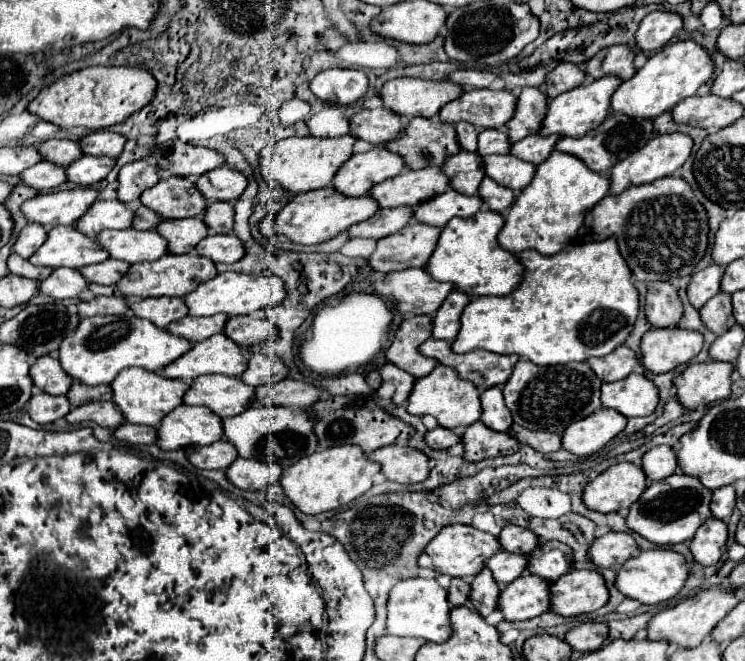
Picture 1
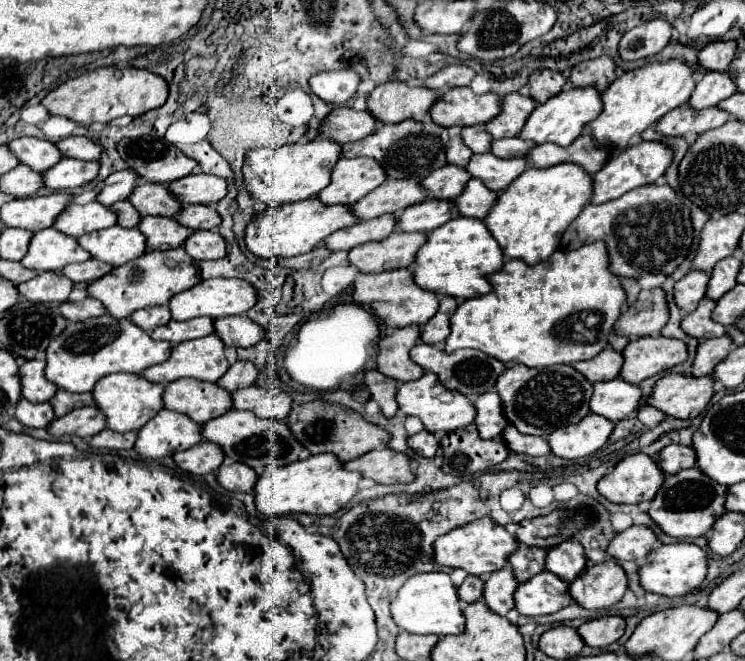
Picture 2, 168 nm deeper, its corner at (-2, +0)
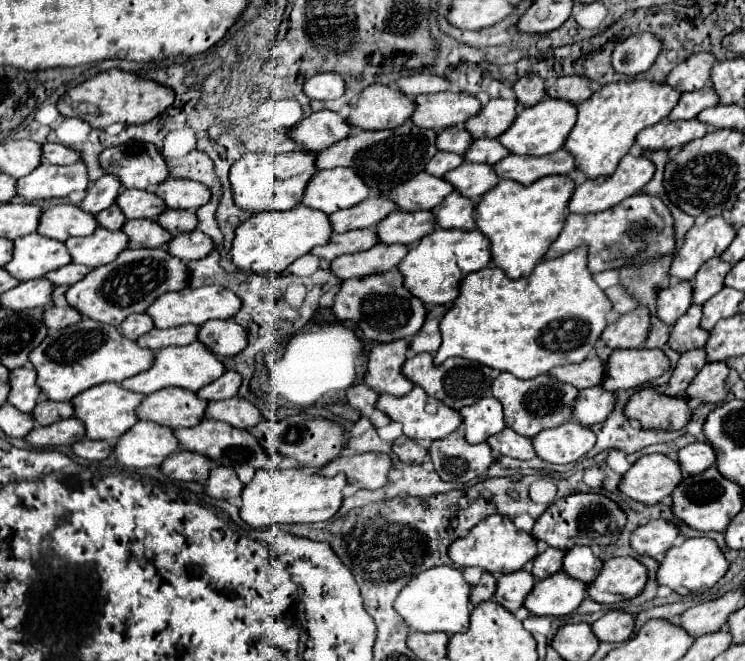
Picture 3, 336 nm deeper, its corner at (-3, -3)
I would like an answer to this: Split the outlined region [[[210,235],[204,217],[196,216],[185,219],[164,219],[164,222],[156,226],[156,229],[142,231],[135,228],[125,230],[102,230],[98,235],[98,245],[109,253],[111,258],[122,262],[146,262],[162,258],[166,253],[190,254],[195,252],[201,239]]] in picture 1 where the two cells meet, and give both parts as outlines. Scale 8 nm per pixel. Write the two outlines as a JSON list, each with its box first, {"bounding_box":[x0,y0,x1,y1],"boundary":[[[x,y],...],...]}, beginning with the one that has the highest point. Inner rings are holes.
[{"bounding_box":[156,216,210,255],"boundary":[[[201,216],[164,219],[163,223],[156,226],[156,233],[167,241],[168,253],[177,255],[194,253],[201,239],[210,235]]]},{"bounding_box":[97,229,168,262],"boundary":[[[106,229],[99,233],[97,241],[111,258],[122,262],[154,261],[168,253],[168,243],[156,229]]]}]

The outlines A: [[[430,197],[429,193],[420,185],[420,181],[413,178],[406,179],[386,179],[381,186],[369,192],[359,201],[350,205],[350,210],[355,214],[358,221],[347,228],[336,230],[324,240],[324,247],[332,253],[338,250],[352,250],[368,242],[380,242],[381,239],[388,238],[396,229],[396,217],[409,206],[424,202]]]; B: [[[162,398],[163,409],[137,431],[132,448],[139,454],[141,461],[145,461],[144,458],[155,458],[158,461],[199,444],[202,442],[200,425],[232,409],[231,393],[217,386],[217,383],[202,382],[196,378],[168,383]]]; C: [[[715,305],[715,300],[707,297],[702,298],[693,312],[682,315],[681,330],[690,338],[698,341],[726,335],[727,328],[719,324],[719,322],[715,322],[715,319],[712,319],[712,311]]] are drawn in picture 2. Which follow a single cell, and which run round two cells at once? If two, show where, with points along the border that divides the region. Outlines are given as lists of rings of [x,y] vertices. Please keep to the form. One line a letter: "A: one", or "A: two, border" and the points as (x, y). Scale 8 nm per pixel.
A: two, border (396, 216), (392, 213), (382, 213), (372, 219), (358, 221)
B: two, border (163, 409), (184, 413), (199, 425)
C: one

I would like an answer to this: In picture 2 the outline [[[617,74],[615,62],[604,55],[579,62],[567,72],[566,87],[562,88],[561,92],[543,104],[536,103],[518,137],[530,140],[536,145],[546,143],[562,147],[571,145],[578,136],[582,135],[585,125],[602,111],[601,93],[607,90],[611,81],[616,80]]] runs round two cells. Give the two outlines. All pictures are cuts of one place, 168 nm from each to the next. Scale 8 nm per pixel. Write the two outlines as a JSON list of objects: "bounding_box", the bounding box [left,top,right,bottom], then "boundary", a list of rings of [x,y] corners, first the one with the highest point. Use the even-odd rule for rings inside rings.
[{"bounding_box":[566,56,618,93],"boundary":[[[598,56],[591,60],[579,62],[566,74],[566,85],[571,88],[586,88],[591,86],[603,93],[616,80],[618,70],[615,62],[606,56]]]},{"bounding_box":[518,85,602,146],"boundary":[[[566,85],[561,92],[549,98],[543,104],[536,103],[535,109],[527,118],[527,122],[519,132],[518,137],[530,140],[536,145],[553,143],[557,146],[569,146],[578,136],[581,136],[585,125],[595,119],[602,111],[601,93],[596,88],[571,88]]]}]

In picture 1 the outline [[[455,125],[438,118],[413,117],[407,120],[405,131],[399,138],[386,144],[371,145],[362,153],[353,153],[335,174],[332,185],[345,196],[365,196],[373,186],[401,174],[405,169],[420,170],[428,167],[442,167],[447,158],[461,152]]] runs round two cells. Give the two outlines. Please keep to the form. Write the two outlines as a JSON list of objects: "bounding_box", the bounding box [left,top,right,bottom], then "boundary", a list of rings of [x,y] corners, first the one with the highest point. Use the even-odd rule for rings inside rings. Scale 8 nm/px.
[{"bounding_box":[384,117,461,170],"boundary":[[[413,117],[407,120],[405,131],[399,138],[393,139],[384,144],[394,154],[401,155],[405,160],[406,169],[420,170],[428,167],[442,167],[447,158],[461,152],[455,125],[449,122],[442,122],[438,118]]]},{"bounding_box":[332,144,405,196],"boundary":[[[384,144],[371,145],[362,153],[353,153],[335,174],[332,185],[345,196],[365,196],[373,186],[401,174],[405,160]]]}]

